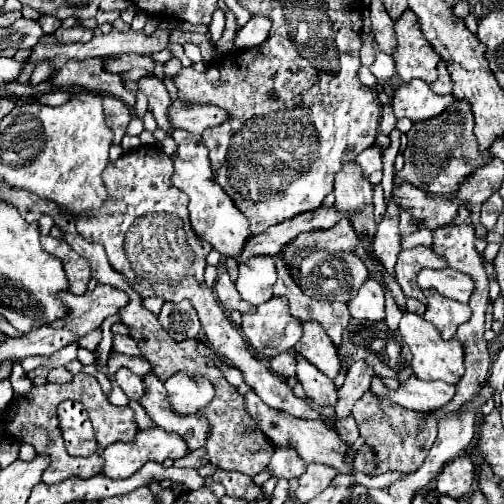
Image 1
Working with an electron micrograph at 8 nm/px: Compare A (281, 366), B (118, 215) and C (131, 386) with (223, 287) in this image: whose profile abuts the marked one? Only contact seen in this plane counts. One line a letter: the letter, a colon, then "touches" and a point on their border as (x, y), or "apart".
A: apart
B: touches (218, 301)
C: apart

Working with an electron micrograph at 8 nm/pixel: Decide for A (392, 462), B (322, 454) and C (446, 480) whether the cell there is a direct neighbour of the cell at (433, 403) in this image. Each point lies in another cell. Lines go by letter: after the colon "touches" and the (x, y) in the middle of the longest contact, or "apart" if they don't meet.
A: touches (399, 404)
B: apart
C: apart

